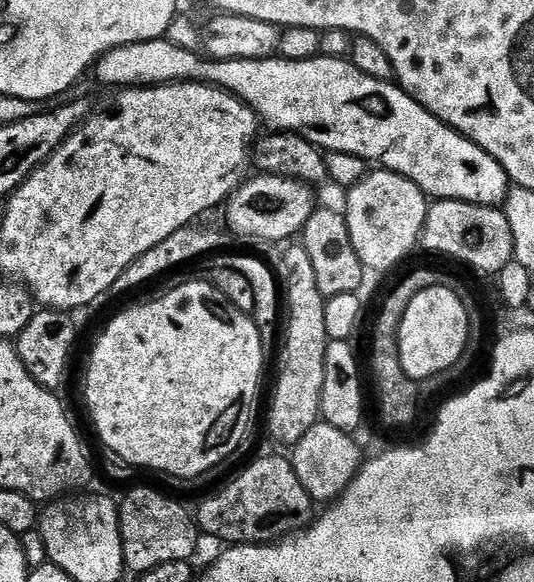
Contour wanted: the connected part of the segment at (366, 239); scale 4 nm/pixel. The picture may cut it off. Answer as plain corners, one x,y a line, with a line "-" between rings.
381,168
373,172
349,187
344,217
352,236
352,248
356,248
363,267
382,274
396,269
414,249
419,249
422,230
426,227
428,195
399,174

